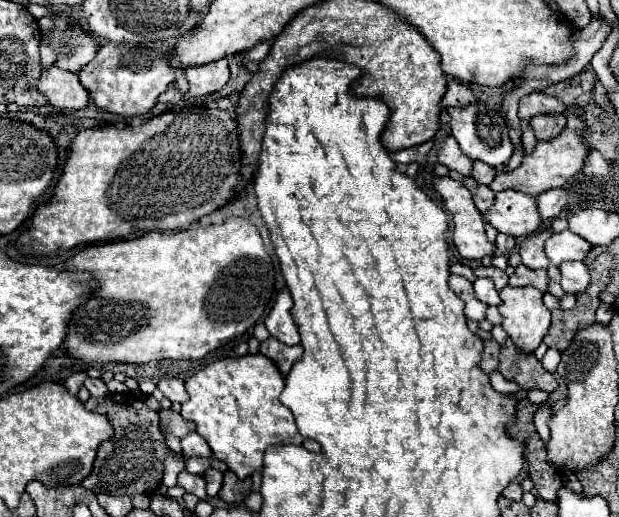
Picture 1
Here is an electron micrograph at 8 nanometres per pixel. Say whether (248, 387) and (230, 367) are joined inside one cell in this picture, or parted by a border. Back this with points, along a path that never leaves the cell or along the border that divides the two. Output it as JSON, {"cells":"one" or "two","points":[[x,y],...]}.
{"cells":"one","points":[[242,375]]}

